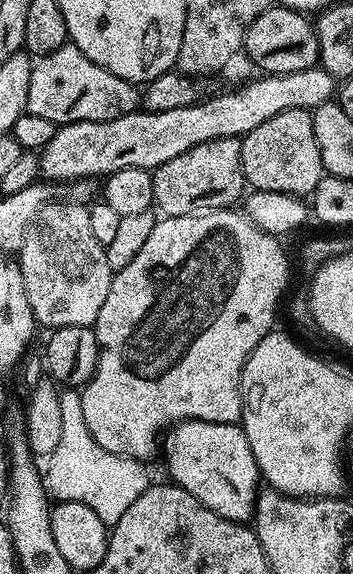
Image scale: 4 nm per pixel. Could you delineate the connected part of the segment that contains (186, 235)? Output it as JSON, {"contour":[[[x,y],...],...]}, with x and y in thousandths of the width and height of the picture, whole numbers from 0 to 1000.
{"contour":[[[623,361],[615,368],[564,368],[555,375],[473,375],[450,380],[436,390],[408,434],[385,441],[374,462],[351,462],[351,469],[323,474],[323,488],[312,498],[306,517],[295,517],[295,531],[266,561],[266,578],[278,596],[278,634],[266,653],[229,676],[227,713],[238,713],[238,740],[249,740],[249,754],[295,782],[320,793],[343,793],[360,800],[416,803],[453,786],[453,760],[496,733],[527,730],[575,730],[603,737],[674,737],[686,728],[686,645],[697,625],[737,601],[742,589],[779,575],[776,547],[788,542],[788,526],[799,521],[799,505],[810,500],[810,484],[822,479],[822,465],[810,460],[810,444],[785,415],[748,406],[683,366]]]}

